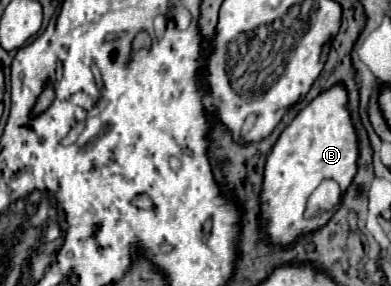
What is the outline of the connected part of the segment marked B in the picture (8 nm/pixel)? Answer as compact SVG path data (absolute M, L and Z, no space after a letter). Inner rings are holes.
M334 84L330 90L318 94L302 112L298 112L298 116L280 134L266 160L264 186L260 196L260 218L264 222L266 236L274 244L290 246L296 238L324 226L336 208L308 218L308 198L324 178L342 182L342 192L346 192L356 174L358 156L358 134L348 110L348 90L344 84Z

